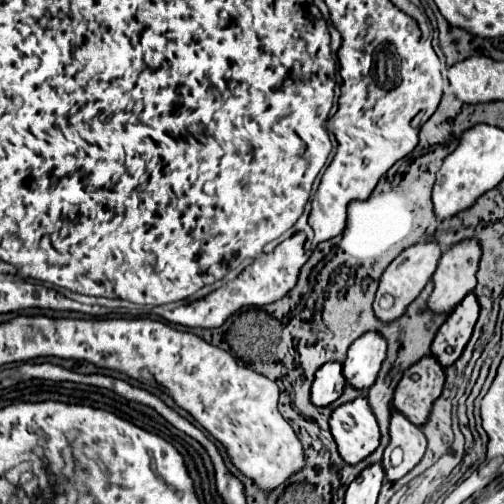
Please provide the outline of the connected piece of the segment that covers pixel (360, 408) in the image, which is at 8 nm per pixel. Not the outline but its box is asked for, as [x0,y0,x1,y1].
[330,397,380,465]

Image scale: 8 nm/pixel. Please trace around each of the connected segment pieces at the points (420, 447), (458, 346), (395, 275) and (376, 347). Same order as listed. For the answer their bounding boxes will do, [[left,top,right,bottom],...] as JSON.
[[382,411,426,483],[430,295,478,367],[372,243,440,323],[342,333,386,391]]

